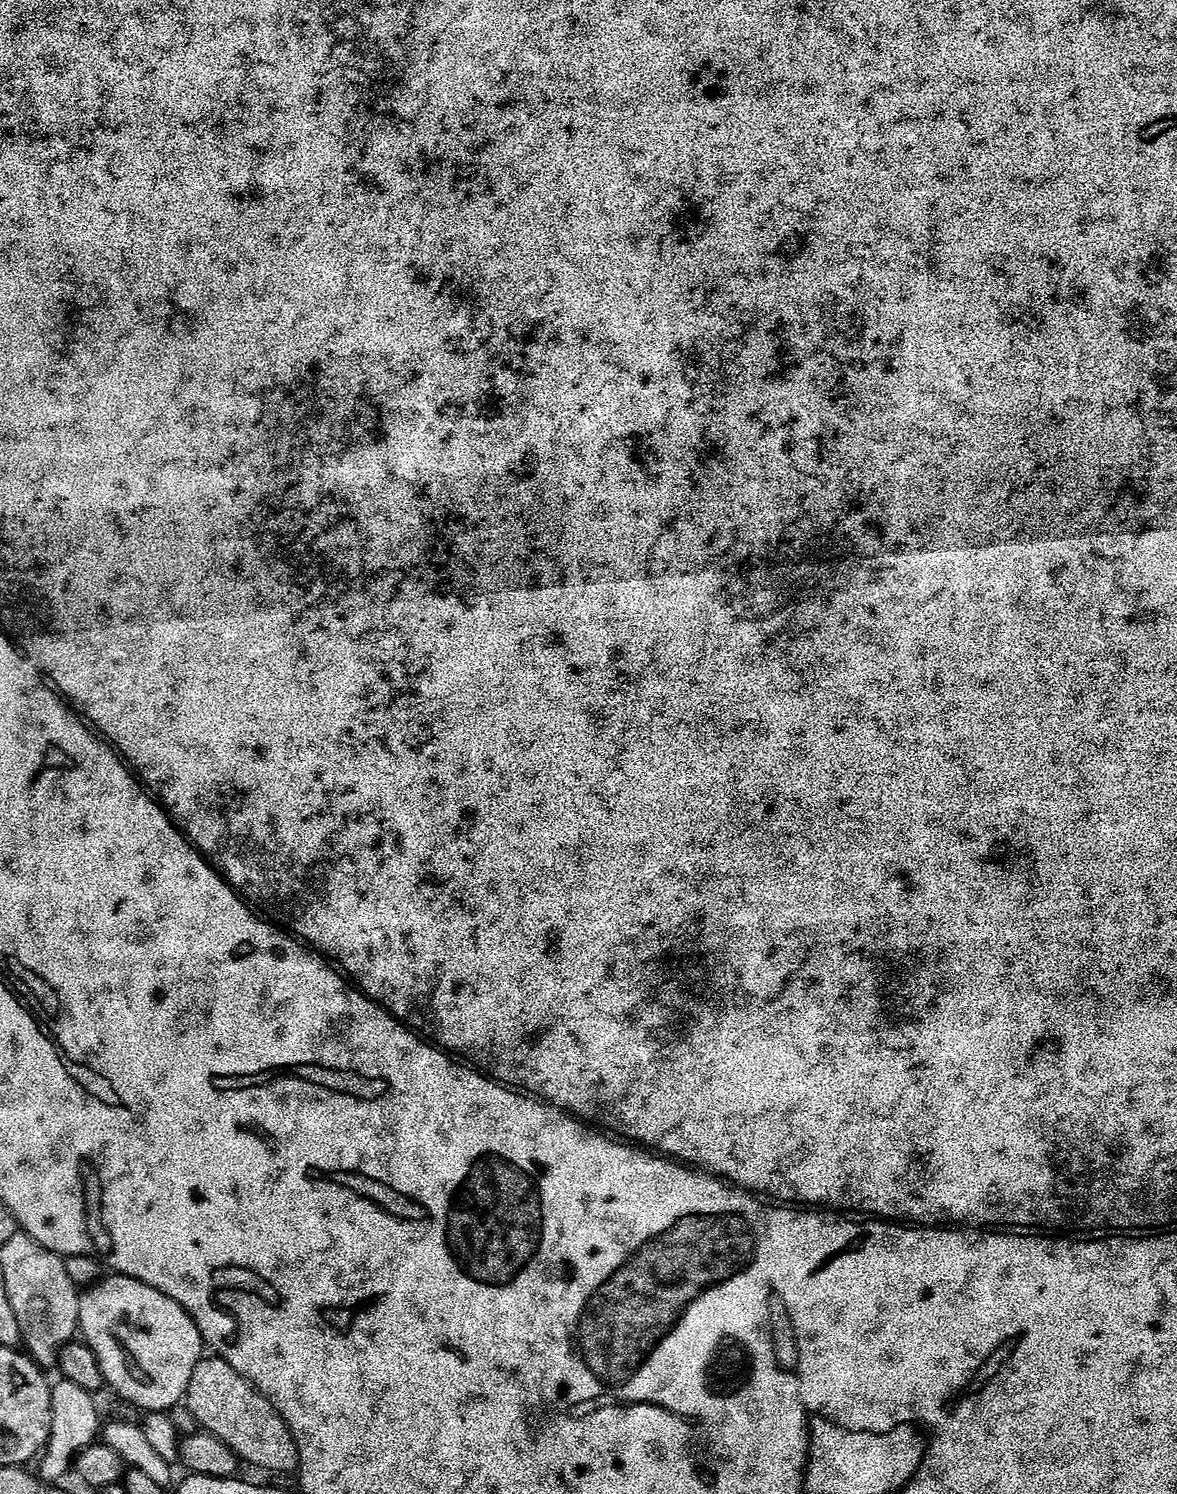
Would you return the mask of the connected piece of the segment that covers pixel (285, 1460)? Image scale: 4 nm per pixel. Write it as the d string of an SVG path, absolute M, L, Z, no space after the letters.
M219 1358L201 1359L200 1364L194 1370L190 1378L190 1386L186 1397L186 1405L192 1411L192 1416L197 1420L199 1427L205 1432L214 1434L245 1465L253 1464L256 1468L261 1468L264 1472L292 1472L298 1468L298 1450L286 1422L274 1410L274 1406L267 1400L261 1392L256 1391L251 1384L246 1383L235 1370L228 1365L225 1360Z

